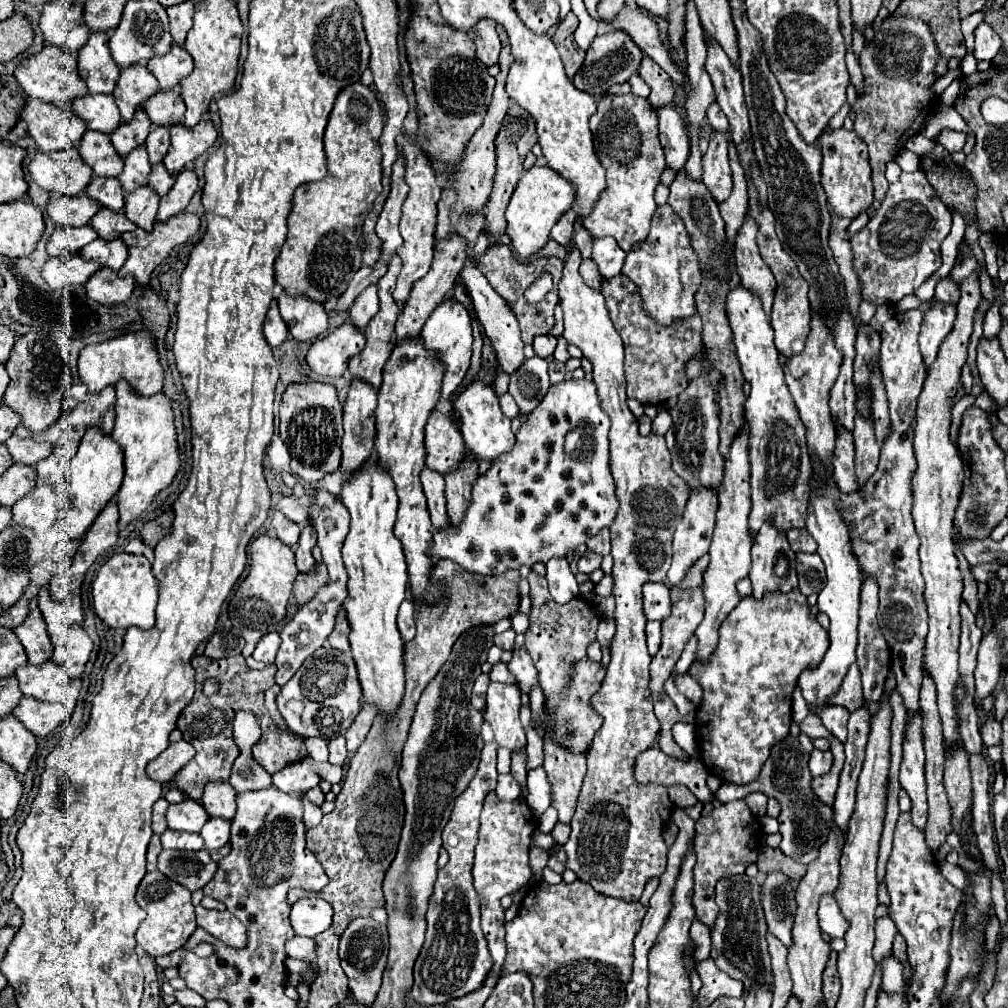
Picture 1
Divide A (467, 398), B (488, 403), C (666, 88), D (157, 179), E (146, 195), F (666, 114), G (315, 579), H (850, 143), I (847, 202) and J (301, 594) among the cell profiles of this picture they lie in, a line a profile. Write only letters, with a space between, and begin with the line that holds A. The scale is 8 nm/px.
A B
C
D
E
F
G J
H I

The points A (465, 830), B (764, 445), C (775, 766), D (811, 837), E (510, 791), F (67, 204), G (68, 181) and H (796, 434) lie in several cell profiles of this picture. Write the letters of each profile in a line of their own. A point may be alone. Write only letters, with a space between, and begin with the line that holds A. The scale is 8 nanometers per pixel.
A
B H
C D
E
F
G

